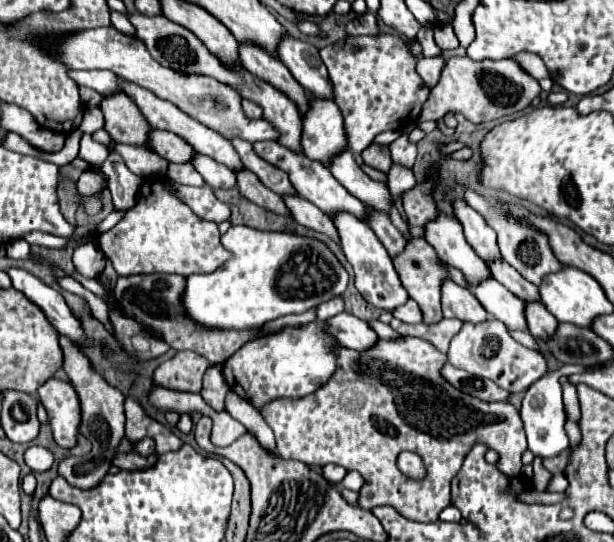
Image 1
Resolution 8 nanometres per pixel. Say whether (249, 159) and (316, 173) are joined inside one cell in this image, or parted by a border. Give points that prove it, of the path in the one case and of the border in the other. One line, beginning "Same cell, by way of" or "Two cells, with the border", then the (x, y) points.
Two cells, with the border (252, 143), (254, 152), (260, 158), (277, 166), (289, 176), (297, 195)

